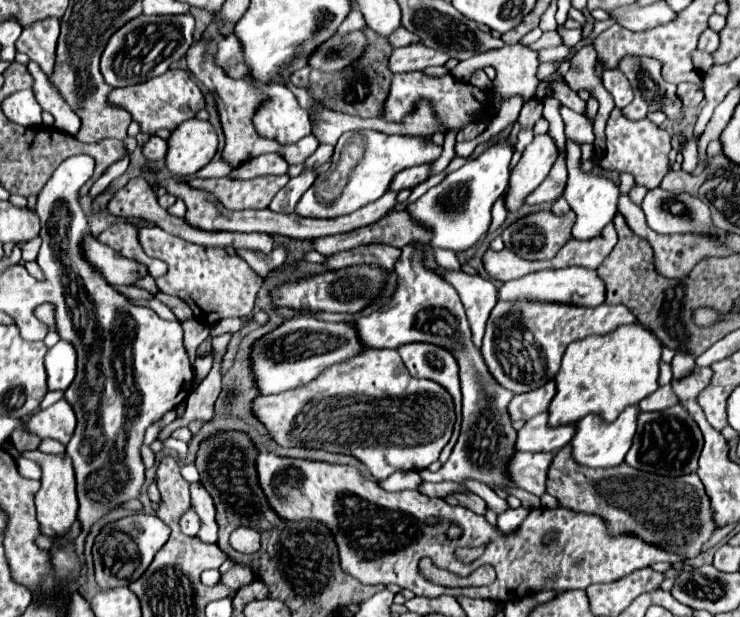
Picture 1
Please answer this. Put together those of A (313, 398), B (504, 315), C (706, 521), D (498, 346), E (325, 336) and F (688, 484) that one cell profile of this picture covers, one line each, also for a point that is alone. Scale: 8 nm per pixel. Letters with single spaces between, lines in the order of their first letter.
A
B D
C F
E

